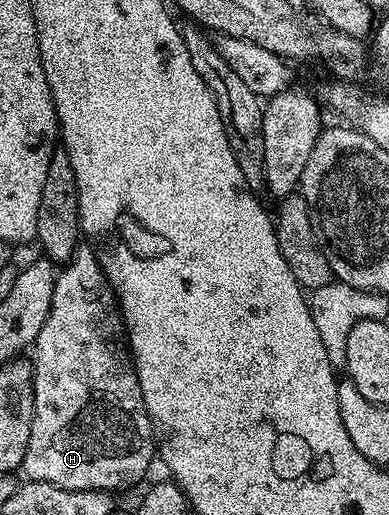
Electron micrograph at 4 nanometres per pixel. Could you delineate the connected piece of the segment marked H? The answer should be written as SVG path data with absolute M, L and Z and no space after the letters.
M79 243L72 258L61 265L54 277L52 290L52 310L48 310L48 322L44 322L44 330L36 338L32 346L32 363L34 366L34 417L32 418L32 435L28 438L28 454L24 454L21 471L26 472L27 481L39 480L52 486L60 486L64 490L96 490L97 492L117 493L117 488L126 488L134 484L150 468L150 459L156 456L154 427L150 425L150 415L144 406L144 398L140 390L138 375L128 347L126 329L122 323L122 309L118 307L118 298L110 287L108 278L102 273L98 256L89 243Z

